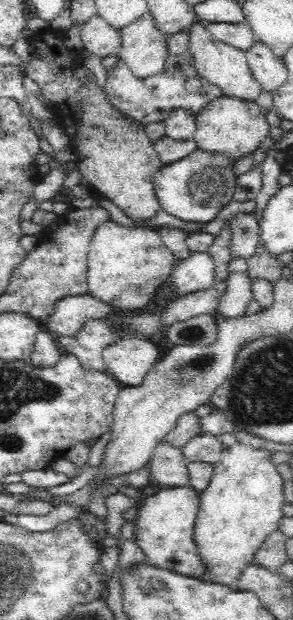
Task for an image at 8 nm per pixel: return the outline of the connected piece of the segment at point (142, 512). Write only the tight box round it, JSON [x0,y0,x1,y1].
[134,487,203,578]

